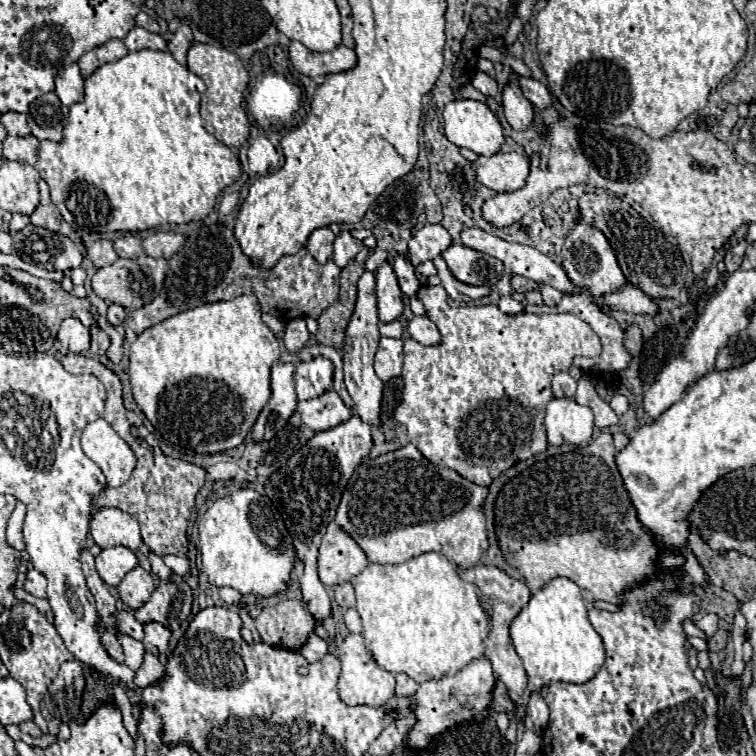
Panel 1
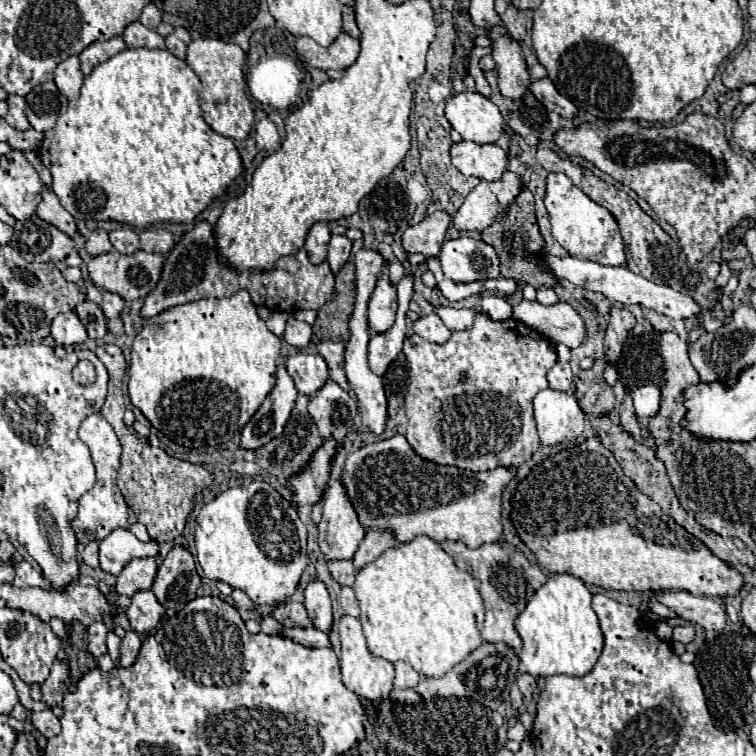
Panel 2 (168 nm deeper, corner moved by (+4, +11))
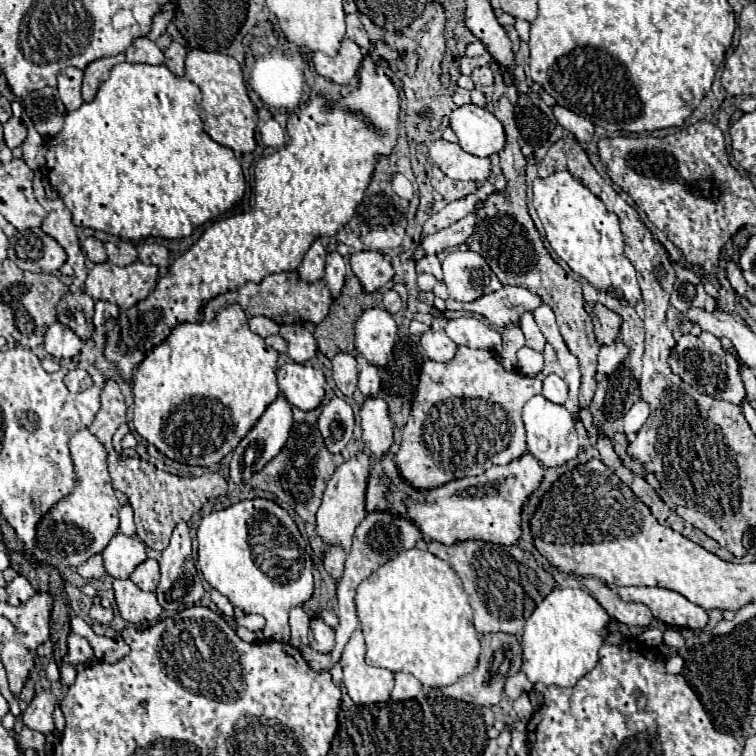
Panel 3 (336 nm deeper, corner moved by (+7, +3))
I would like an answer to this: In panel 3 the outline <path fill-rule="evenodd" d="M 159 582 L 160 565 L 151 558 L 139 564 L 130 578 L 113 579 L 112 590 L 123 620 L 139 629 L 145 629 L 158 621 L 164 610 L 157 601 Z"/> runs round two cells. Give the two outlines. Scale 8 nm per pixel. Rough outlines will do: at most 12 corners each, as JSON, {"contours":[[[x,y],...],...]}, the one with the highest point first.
{"contours":[[[147,558],[130,580],[141,590],[156,593],[160,565]],[[130,578],[112,582],[118,613],[145,629],[163,608]]]}

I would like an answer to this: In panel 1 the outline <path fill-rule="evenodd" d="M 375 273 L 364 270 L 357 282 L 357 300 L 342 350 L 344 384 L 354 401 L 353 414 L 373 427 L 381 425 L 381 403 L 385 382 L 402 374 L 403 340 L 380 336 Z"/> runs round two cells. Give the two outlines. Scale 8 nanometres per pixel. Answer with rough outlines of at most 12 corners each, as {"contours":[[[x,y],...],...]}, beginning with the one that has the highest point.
{"contours":[[[375,273],[357,282],[346,328],[344,384],[353,414],[380,427],[385,382],[374,372],[381,339]],[[381,336],[374,372],[382,382],[402,374],[403,340]]]}

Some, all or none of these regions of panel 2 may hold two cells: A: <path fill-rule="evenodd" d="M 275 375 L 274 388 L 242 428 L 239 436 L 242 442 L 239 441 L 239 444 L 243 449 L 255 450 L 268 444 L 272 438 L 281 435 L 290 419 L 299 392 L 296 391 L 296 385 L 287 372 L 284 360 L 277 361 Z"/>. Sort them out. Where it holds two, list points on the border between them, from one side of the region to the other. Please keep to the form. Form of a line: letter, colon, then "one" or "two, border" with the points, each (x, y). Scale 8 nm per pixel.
A: one

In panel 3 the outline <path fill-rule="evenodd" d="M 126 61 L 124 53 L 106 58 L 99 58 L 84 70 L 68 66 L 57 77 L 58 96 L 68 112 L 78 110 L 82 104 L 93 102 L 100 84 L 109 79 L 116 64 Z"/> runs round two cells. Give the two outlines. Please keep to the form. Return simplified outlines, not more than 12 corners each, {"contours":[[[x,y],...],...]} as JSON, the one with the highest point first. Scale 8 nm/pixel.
{"contours":[[[124,53],[94,60],[84,68],[83,103],[93,102]],[[68,66],[57,77],[68,112],[83,103],[84,70]]]}

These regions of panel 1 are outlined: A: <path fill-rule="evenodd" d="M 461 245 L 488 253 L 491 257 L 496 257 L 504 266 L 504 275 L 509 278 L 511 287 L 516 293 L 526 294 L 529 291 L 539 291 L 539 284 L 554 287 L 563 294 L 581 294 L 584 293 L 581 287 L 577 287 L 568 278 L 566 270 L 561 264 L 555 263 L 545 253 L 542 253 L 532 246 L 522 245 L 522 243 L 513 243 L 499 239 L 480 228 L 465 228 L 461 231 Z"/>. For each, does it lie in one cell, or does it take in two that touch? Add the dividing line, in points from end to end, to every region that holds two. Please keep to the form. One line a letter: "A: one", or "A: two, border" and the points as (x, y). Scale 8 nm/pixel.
A: two, border (508, 277), (513, 274), (519, 274), (534, 280), (538, 284)

